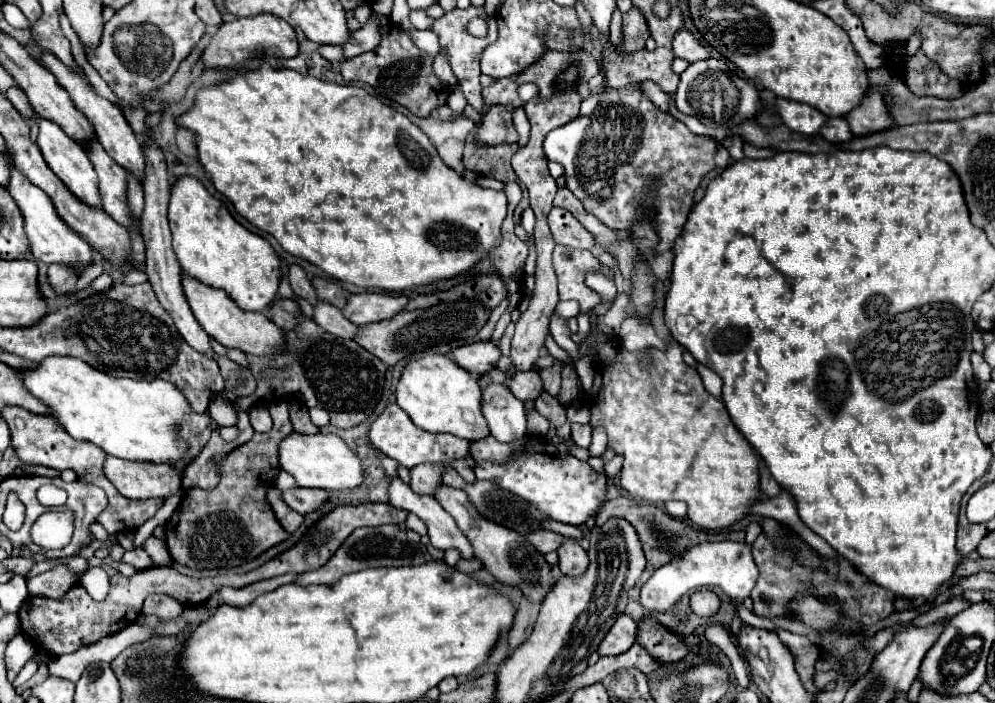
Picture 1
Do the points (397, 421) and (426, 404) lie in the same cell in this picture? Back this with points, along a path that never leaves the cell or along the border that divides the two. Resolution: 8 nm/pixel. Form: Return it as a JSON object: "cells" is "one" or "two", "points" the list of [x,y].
{"cells":"two","points":[[396,404],[405,411],[418,428],[434,434],[451,434],[455,437],[468,439],[470,442]]}

